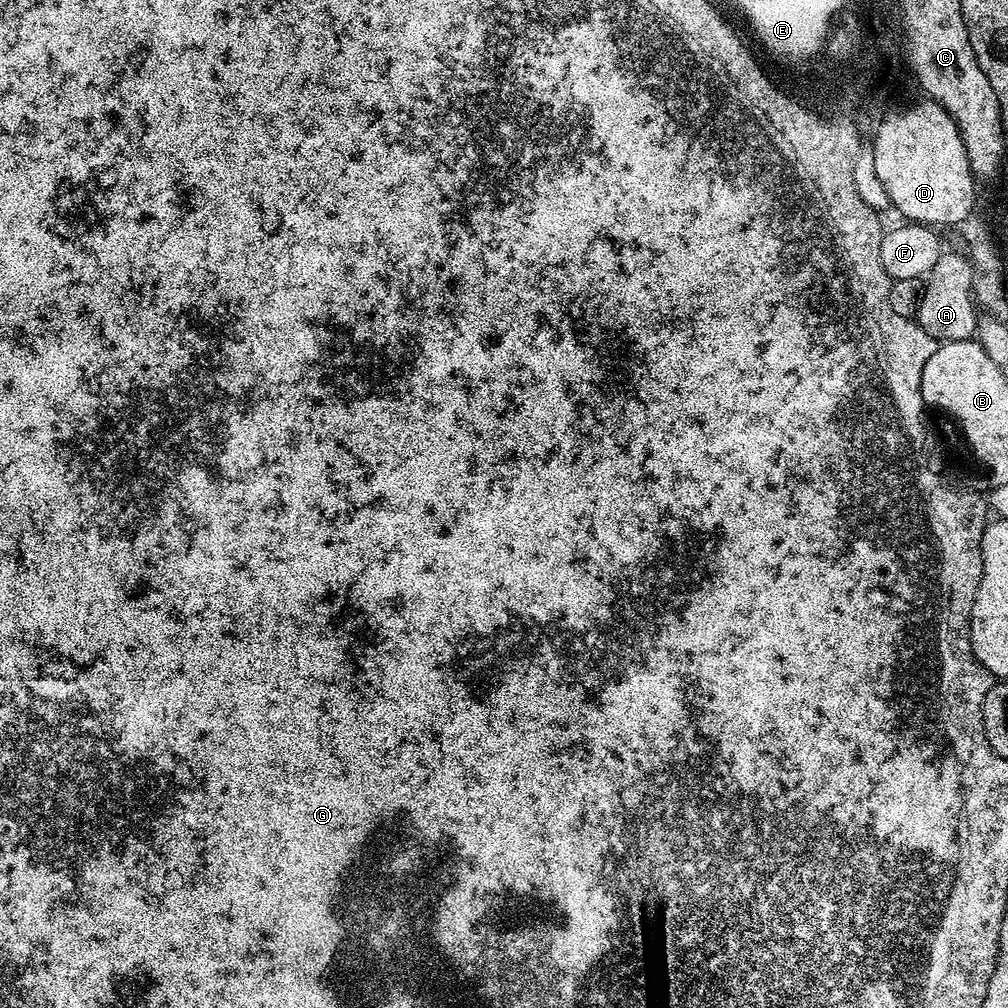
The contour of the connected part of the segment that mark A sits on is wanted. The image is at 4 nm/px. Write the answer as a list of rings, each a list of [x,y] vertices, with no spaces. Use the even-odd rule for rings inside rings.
[[[941,251],[938,262],[926,277],[922,302],[917,316],[918,323],[930,338],[949,344],[970,340],[977,335],[978,305],[973,297],[973,265],[967,255]]]

